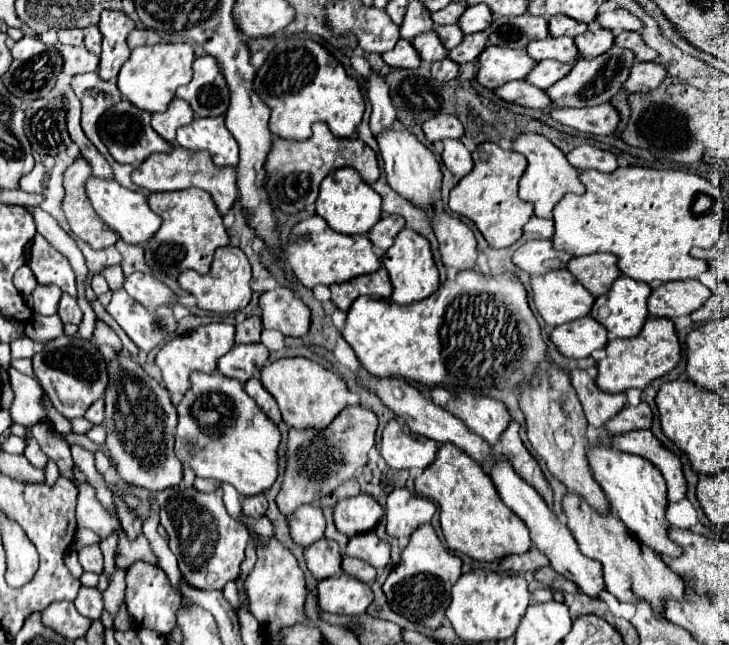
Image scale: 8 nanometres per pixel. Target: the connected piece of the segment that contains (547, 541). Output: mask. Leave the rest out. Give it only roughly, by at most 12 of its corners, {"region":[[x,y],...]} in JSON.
{"region":[[510,463],[490,473],[504,505],[528,525],[550,567],[588,597],[606,589],[602,565]]}

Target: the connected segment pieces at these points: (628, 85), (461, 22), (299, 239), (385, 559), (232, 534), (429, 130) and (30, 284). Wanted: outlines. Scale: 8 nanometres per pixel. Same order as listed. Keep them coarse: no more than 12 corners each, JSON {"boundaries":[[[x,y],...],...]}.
{"boundaries":[[[636,63],[622,93],[654,91],[666,73],[656,63]],[[486,5],[468,7],[458,27],[462,33],[484,31],[492,23]],[[314,215],[284,247],[296,279],[346,283],[380,269],[368,237]],[[374,531],[352,537],[346,553],[376,569],[390,563],[390,543]],[[220,489],[156,493],[190,587],[240,577],[250,533]],[[436,115],[422,125],[430,143],[460,139],[462,123],[454,115]],[[28,265],[16,271],[14,285],[24,297],[38,285]]]}

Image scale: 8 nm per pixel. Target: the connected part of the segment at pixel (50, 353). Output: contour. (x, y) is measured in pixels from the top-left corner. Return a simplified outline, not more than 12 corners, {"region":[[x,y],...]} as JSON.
{"region":[[60,335],[34,357],[58,413],[84,417],[108,387],[100,349]]}

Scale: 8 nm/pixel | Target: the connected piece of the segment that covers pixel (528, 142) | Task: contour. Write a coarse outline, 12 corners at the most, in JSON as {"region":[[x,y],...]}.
{"region":[[522,133],[528,159],[520,199],[552,219],[554,205],[586,189],[566,155],[542,135]]}

